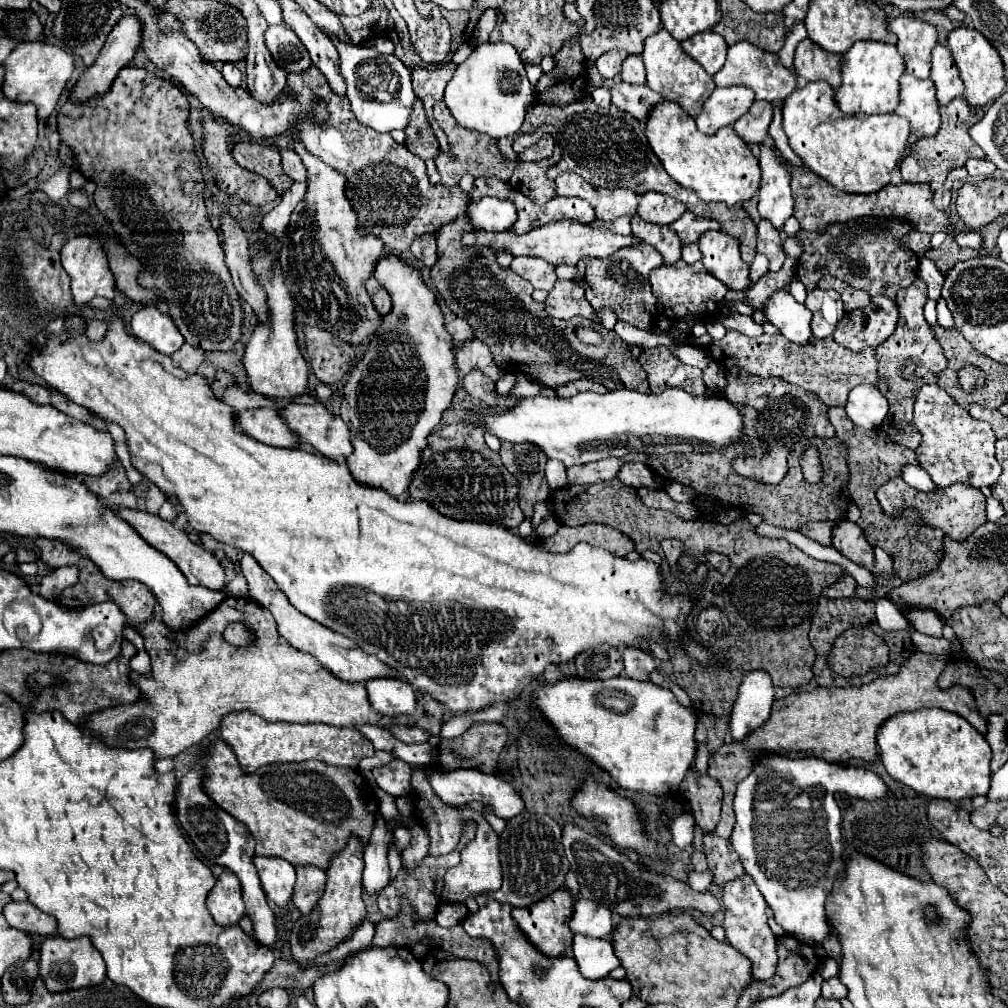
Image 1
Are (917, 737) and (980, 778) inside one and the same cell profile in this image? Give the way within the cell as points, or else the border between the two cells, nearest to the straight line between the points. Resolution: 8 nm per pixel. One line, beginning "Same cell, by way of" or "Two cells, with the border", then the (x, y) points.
Same cell, by way of (919, 747), (922, 772)

